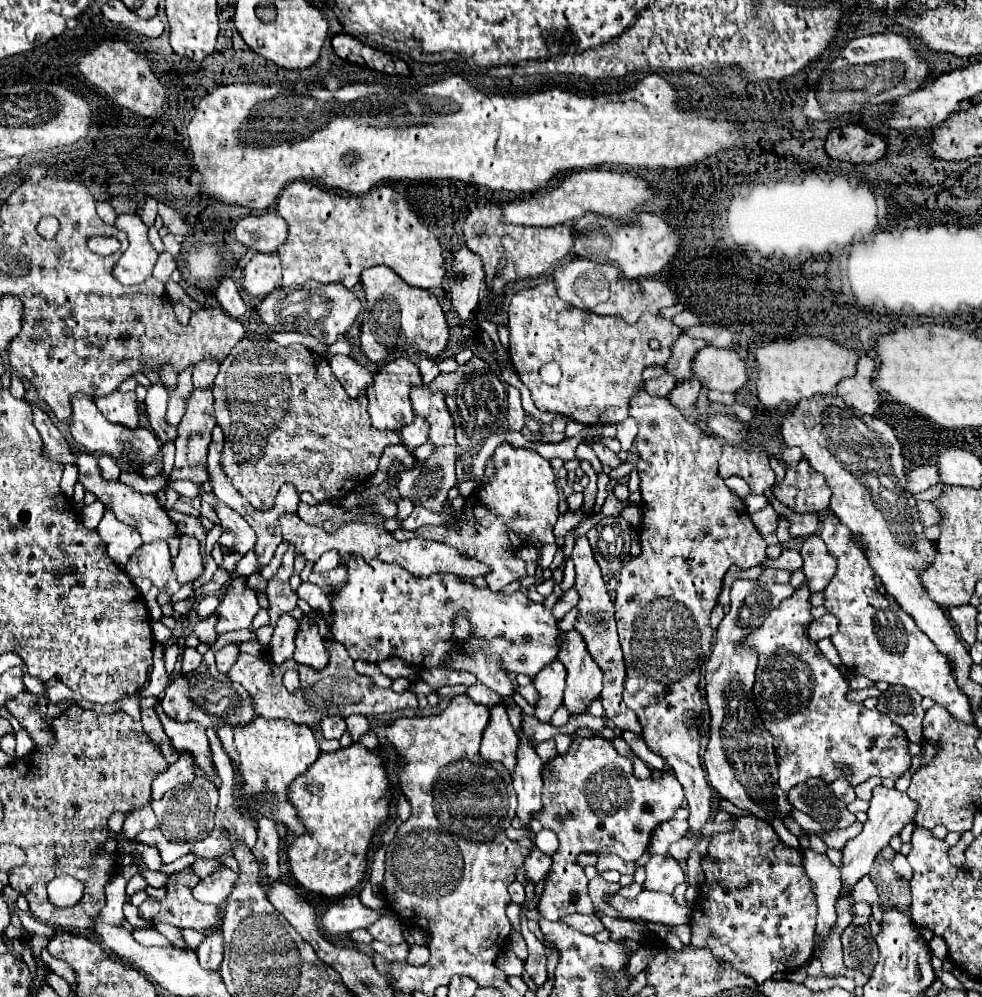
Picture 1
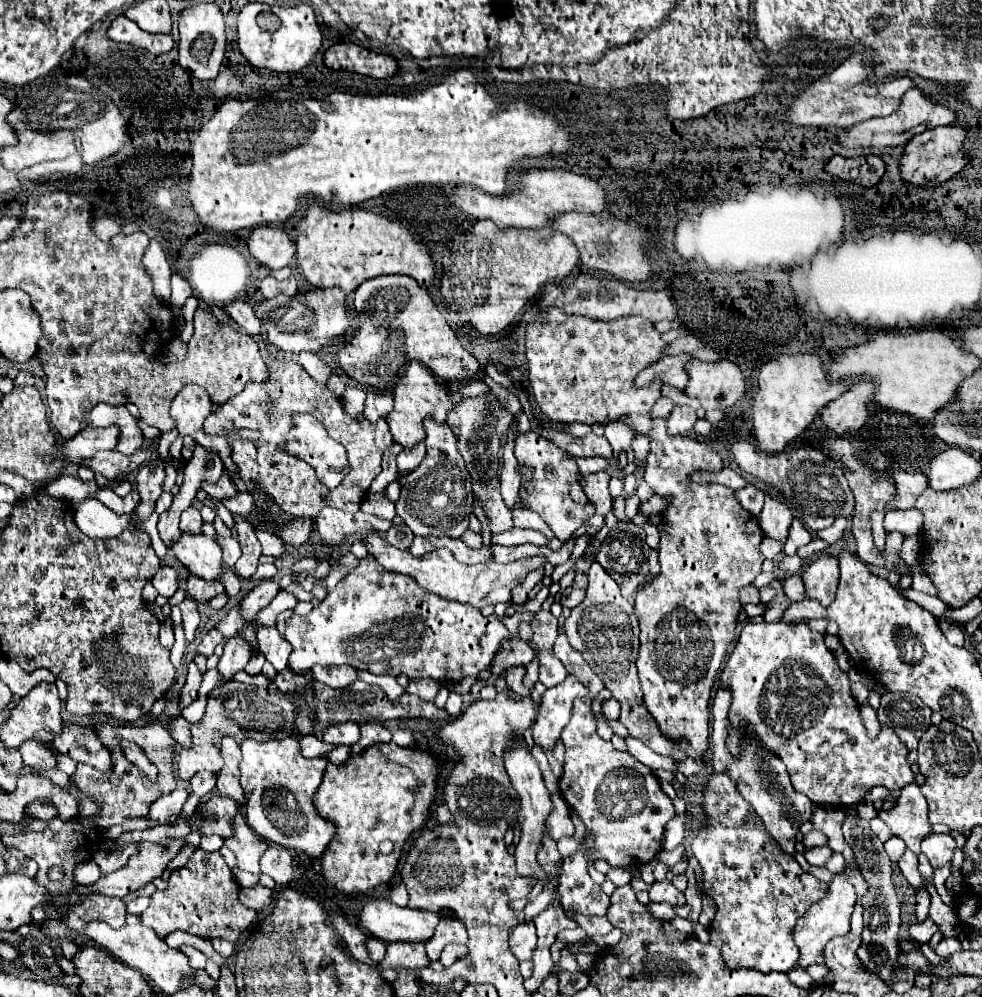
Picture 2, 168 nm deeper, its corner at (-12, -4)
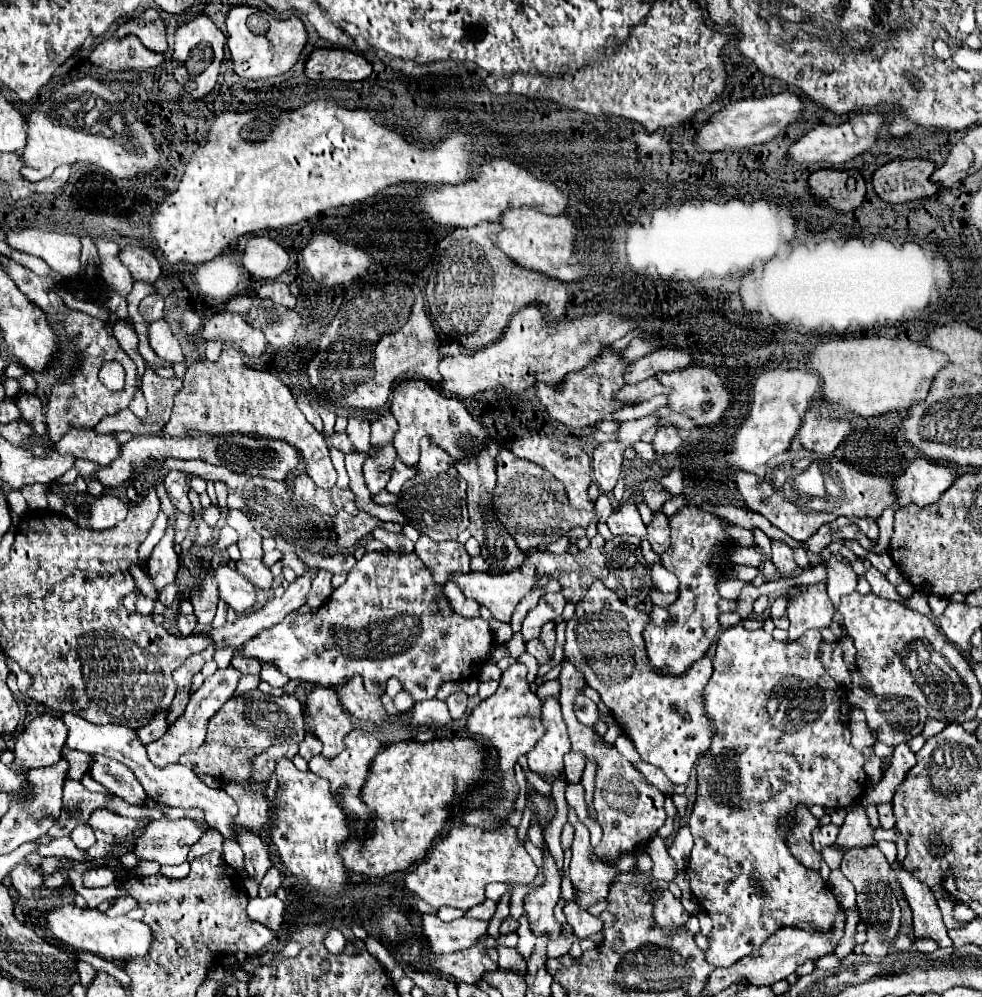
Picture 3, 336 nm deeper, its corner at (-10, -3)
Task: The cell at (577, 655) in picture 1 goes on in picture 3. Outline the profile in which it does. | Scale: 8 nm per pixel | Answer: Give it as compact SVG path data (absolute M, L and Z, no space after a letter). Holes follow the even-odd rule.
M563 662L561 666L563 666L563 670L561 670L561 676L559 676L559 682L561 682L559 702L561 702L561 708L563 708L563 718L565 718L567 728L569 728L571 748L583 752L587 756L587 760L597 760L597 764L599 764L597 786L595 786L595 808L597 808L597 814L599 814L597 822L603 830L603 838L601 838L599 846L595 846L595 854L603 856L607 860L613 860L615 856L619 856L623 852L631 852L639 844L653 838L655 832L665 824L665 820L667 820L667 814L663 810L665 796L653 784L649 784L645 780L645 776L615 750L615 746L597 742L595 732L575 718L573 700L575 700L577 694L585 692L587 682L585 682L583 674L573 664Z

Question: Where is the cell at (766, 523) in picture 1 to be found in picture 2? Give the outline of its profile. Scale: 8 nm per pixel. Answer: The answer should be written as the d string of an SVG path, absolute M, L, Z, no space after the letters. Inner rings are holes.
M793 517L793 523L791 523L791 527L789 527L789 539L785 541L783 553L785 553L785 555L795 555L797 547L807 545L809 541L811 541L809 531L803 527L803 523L801 523L797 517Z

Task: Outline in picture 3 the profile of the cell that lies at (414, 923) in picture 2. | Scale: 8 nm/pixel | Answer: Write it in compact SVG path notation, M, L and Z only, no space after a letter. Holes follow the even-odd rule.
M423 914L425 940L433 954L467 950L475 944L477 938L487 934L487 928L489 928L489 922L483 922L483 920L459 918L459 920L443 922L437 916Z

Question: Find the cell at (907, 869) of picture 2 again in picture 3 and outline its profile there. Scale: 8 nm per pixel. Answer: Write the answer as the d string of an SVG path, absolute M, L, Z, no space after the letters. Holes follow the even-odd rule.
M931 888L931 892L935 894L937 902L939 902L939 908L943 912L943 920L945 920L945 926L951 930L951 928L961 928L963 924L959 924L957 920L953 920L953 904L951 904L951 898L941 892L941 888Z

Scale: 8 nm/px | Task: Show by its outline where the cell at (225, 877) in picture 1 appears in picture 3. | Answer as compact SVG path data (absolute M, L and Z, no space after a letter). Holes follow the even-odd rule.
M257 896L257 898L249 898L247 912L249 912L251 920L261 922L267 928L271 928L273 932L277 932L285 922L287 906L277 896L267 896L267 898Z

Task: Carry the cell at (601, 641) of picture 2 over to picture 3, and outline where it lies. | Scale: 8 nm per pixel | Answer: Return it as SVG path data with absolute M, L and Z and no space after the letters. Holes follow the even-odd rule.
M595 580L587 590L573 620L567 622L565 658L587 678L587 684L599 692L617 726L635 744L641 760L661 768L673 786L685 784L695 760L711 744L711 720L703 712L701 692L711 678L713 656L705 656L707 664L695 664L687 674L675 678L657 674L647 662L643 630L649 614L629 608L613 590Z

